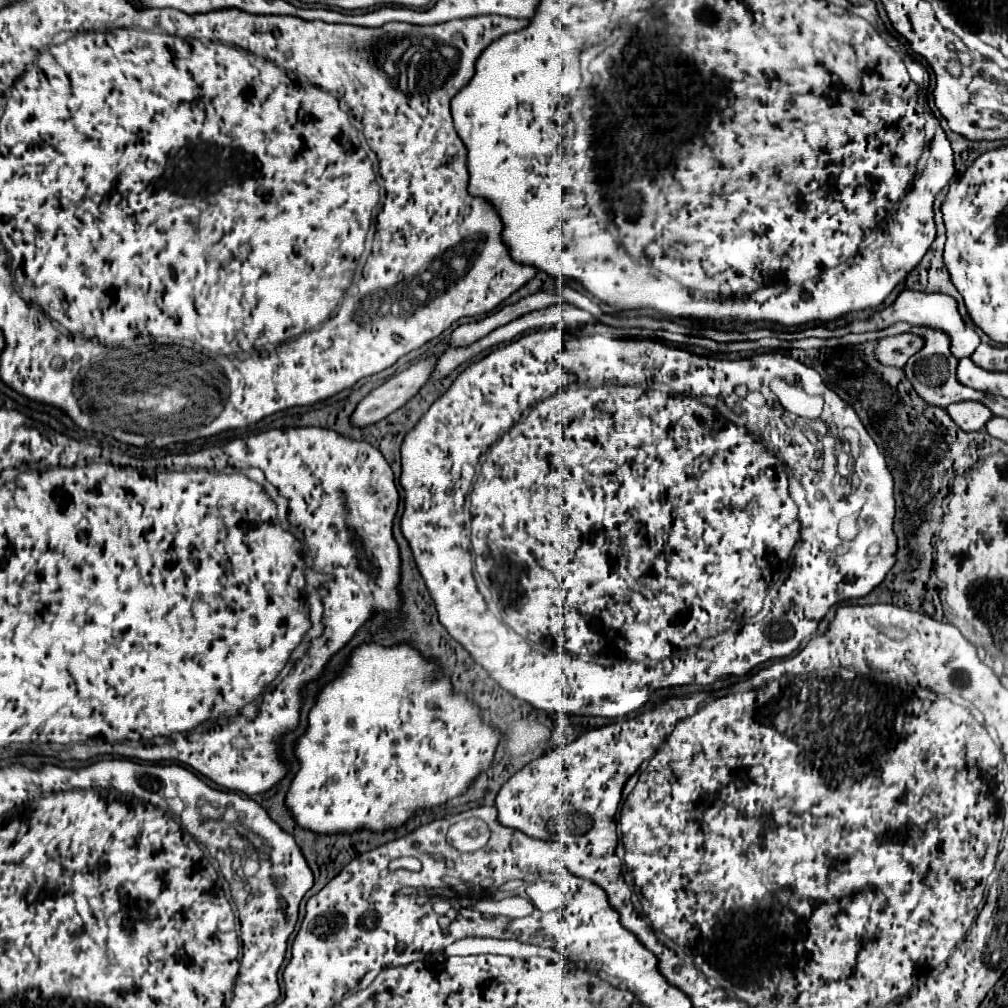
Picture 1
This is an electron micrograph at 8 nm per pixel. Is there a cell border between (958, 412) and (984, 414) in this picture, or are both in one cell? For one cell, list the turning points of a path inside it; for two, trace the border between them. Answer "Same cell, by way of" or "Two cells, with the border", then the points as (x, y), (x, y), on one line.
Same cell, by way of (970, 418)

